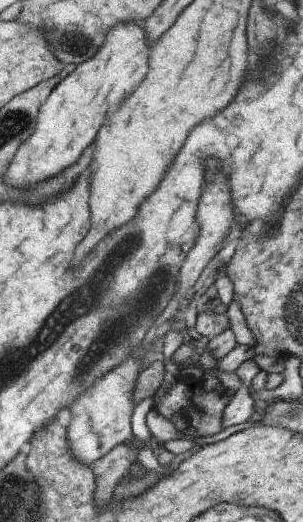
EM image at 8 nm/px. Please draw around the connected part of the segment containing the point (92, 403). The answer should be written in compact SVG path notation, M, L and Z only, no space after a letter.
M130 357L126 363L114 367L104 379L100 379L100 383L96 383L96 387L92 387L92 391L80 397L80 401L72 407L74 421L70 427L68 445L72 455L80 463L93 466L106 457L116 443L122 443L126 441L126 437L130 437L130 411L132 411L130 391L136 373L138 373L138 363L132 363Z

